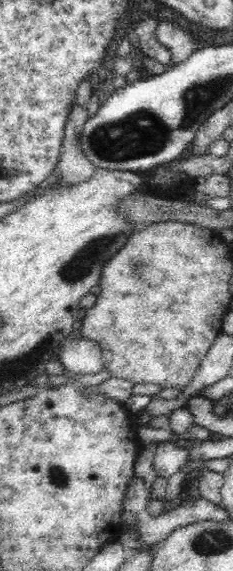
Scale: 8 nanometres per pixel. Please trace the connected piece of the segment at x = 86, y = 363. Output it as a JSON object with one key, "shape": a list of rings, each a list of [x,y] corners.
{"shape":[[[85,338],[65,340],[59,346],[57,357],[64,369],[75,375],[95,375],[103,369],[102,351],[99,344]]]}

